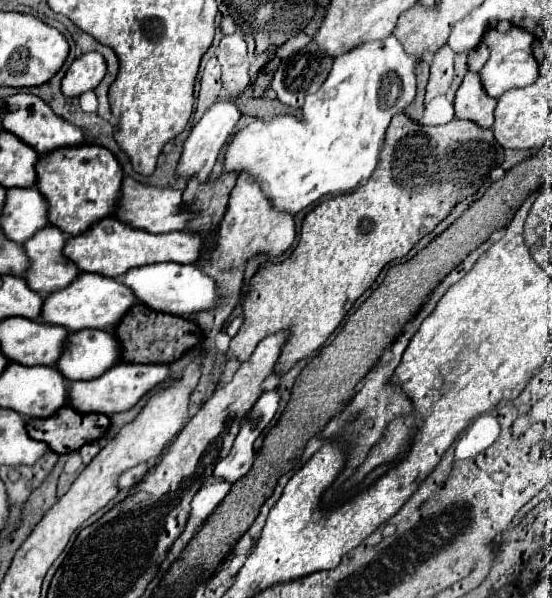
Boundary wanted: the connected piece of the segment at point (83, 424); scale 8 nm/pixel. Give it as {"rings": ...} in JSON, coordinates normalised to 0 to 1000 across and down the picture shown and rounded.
{"rings":[[[120,679],[94,699],[58,699],[51,706],[51,726],[83,739],[101,759],[123,759],[185,732],[196,709],[199,699],[188,692],[145,692]]]}

